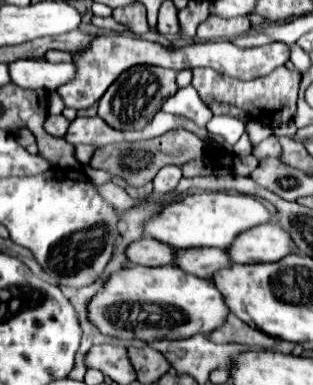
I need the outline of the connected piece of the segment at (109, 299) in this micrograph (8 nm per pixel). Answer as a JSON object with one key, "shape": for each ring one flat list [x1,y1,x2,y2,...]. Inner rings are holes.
{"shape":[[128,265,114,273,90,303,90,321,104,333,118,339,188,339,198,333,210,335,226,323,230,309,218,287,176,265,142,267]]}

